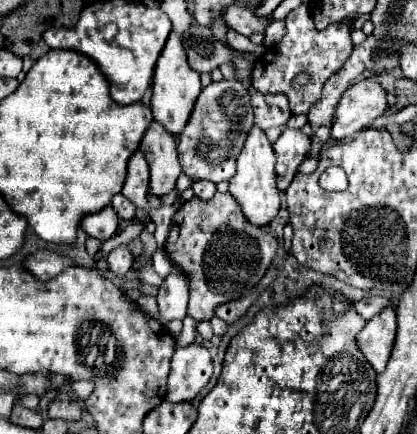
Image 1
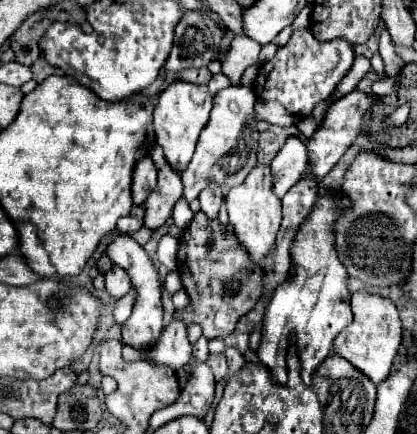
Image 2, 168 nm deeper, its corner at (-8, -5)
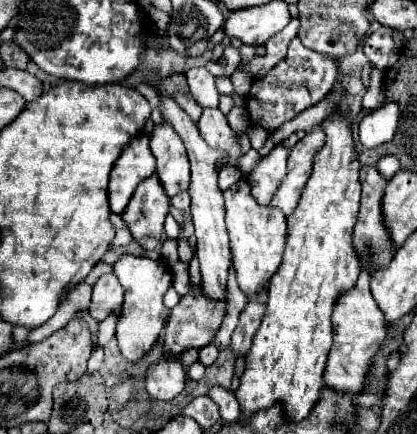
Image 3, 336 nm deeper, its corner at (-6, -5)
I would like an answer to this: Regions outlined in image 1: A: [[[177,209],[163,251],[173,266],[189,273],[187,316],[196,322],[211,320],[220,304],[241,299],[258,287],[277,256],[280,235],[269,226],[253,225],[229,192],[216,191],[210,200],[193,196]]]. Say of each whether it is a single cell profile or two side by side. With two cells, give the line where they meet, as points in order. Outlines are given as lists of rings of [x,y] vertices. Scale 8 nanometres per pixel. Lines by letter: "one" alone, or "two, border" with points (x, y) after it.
A: one

